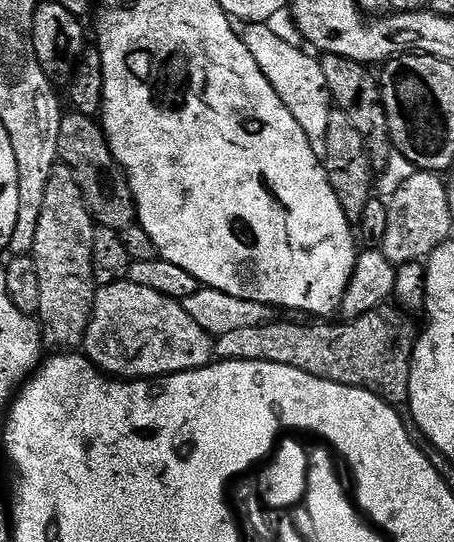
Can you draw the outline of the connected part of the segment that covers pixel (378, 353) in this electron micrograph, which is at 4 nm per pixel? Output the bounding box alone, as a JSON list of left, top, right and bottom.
[215,305,417,405]

